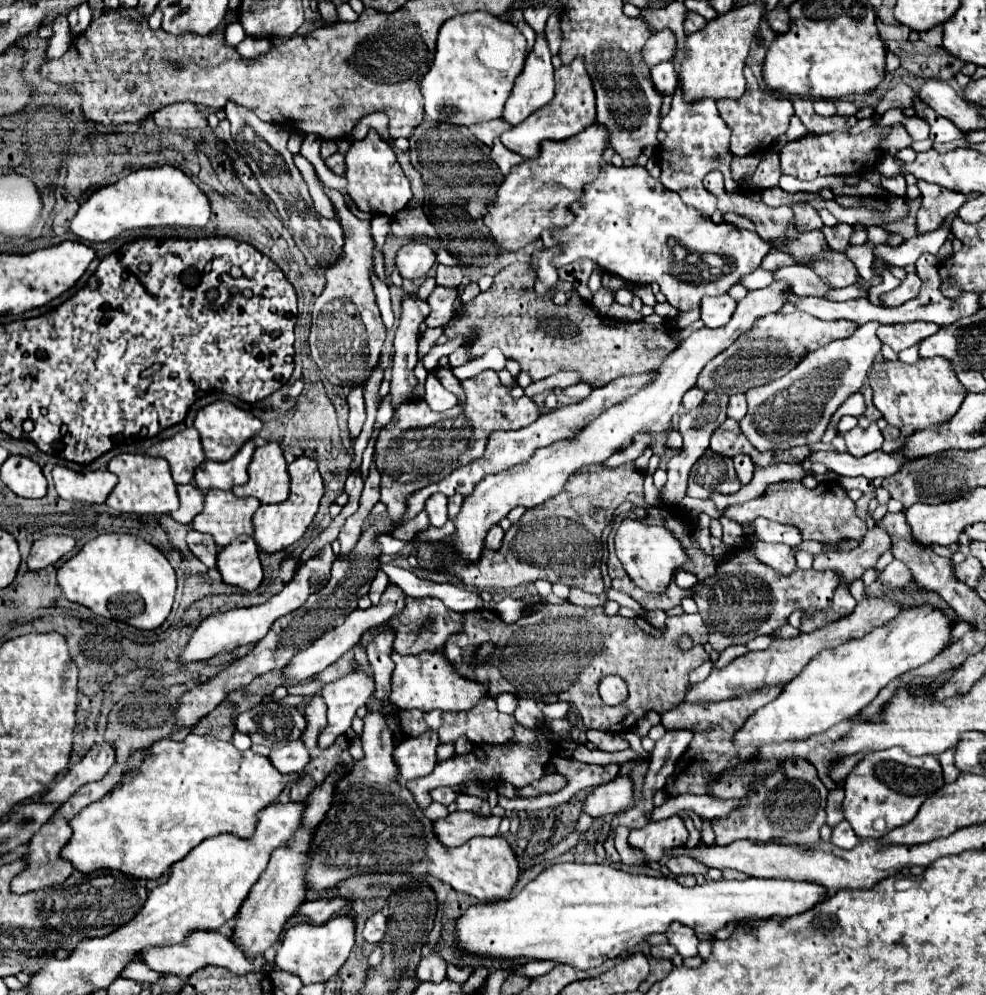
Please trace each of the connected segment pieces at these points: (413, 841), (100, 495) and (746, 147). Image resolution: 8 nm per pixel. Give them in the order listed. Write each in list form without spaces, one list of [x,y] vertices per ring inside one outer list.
[[[369,711],[363,721],[365,757],[339,781],[335,803],[315,833],[307,885],[315,891],[327,891],[353,875],[413,873],[415,877],[435,877],[479,901],[507,899],[519,879],[519,861],[507,839],[501,835],[479,835],[469,839],[465,849],[445,849],[433,835],[433,823],[423,817],[411,791],[391,781],[397,765],[393,761],[395,745],[387,715],[383,711]]]
[[[57,465],[53,469],[53,481],[61,499],[79,503],[105,503],[107,495],[117,485],[117,475],[111,471],[77,473]]]
[[[747,89],[741,99],[727,99],[717,103],[719,115],[731,129],[731,143],[729,151],[733,155],[751,155],[757,149],[767,149],[771,143],[783,135],[789,127],[789,99],[781,99],[775,93],[759,91],[759,89]]]

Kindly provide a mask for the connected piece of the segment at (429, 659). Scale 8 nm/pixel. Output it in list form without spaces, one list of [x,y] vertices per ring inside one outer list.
[[[423,651],[419,655],[399,655],[395,653],[395,671],[393,671],[393,693],[391,703],[397,709],[421,709],[421,711],[469,711],[485,695],[487,685],[471,681],[459,675],[443,653]]]

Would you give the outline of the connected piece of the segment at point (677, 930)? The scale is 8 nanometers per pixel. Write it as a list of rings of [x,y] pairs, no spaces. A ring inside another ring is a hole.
[[[673,923],[667,931],[665,931],[667,939],[671,945],[675,945],[677,953],[681,953],[683,957],[693,957],[697,955],[697,945],[699,939],[695,937],[695,931],[691,927],[685,927],[681,923]]]

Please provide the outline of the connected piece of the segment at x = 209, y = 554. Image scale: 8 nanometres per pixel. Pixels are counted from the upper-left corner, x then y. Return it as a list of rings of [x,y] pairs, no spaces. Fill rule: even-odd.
[[[191,529],[187,533],[187,545],[193,551],[193,555],[197,559],[201,559],[207,567],[215,567],[215,559],[217,559],[217,545],[213,543],[211,535],[199,533],[195,529]]]

